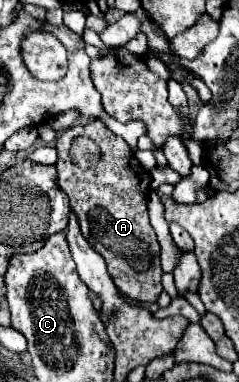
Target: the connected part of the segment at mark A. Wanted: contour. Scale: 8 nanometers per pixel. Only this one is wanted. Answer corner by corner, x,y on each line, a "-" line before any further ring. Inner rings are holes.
86,121
66,129
56,139
58,161
54,163
58,171
58,185
68,193
72,211
78,217
80,231
94,251
104,251
104,261
108,273
112,275
116,287
122,295
142,301
156,303
162,293
162,267
160,267
160,243
148,219
148,191
150,173
142,169
134,151
128,145
116,145
116,135
102,125
102,121
-
86,135
100,145
102,157
98,171
82,171
70,163
70,143
74,137

